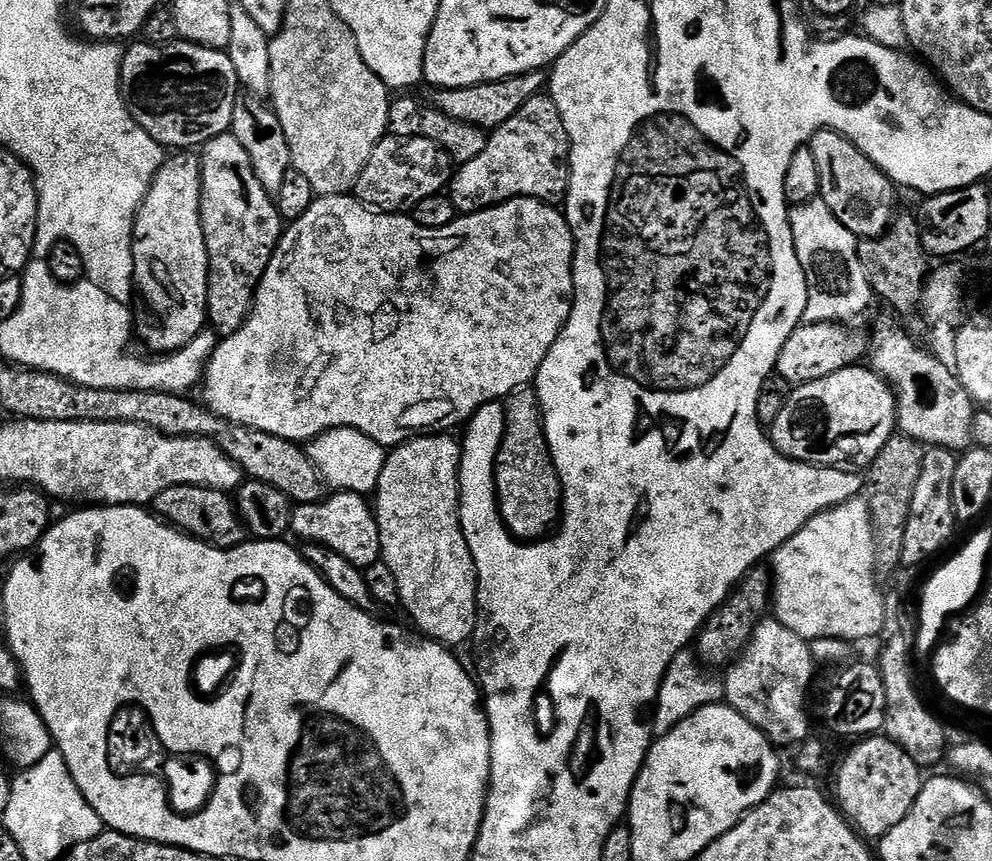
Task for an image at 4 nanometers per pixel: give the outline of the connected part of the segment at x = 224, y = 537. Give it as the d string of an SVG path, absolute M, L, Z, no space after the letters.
M170 486L170 490L162 490L158 498L154 501L155 515L163 518L167 523L177 527L181 532L188 533L198 540L203 540L209 544L215 544L218 548L237 548L249 539L250 533L240 514L236 510L233 497L227 492L219 492L213 488L203 488L202 486Z

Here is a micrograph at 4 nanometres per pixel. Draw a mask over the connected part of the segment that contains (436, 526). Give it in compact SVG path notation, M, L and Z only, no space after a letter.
M433 434L430 436L417 436L406 443L401 444L387 453L382 474L378 478L378 486L374 493L374 511L378 530L380 531L380 555L385 564L390 566L394 573L394 579L398 581L398 594L402 608L408 611L408 616L413 620L415 627L430 640L436 640L445 646L456 646L452 644L465 644L471 641L476 633L476 618L478 609L476 606L476 567L474 558L470 554L470 546L464 537L464 531L460 525L460 453L462 444L459 439L455 440L452 434Z

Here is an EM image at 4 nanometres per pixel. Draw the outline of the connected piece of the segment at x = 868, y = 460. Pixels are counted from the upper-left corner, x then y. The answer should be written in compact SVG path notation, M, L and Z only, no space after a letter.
M868 366L843 368L826 378L818 378L809 384L793 387L782 414L770 425L772 443L784 456L807 464L821 464L827 468L867 470L871 468L878 450L897 431L896 394L885 377L872 371Z

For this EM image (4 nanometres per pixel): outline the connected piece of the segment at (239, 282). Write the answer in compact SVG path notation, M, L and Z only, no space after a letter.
M231 131L203 144L198 155L202 174L200 217L208 251L208 324L221 337L233 336L252 312L256 287L262 282L266 266L270 266L270 258L280 246L282 221L273 193L267 192L262 182L258 182L258 174L254 174L254 166L250 166L250 154L246 154L246 146L242 146Z

